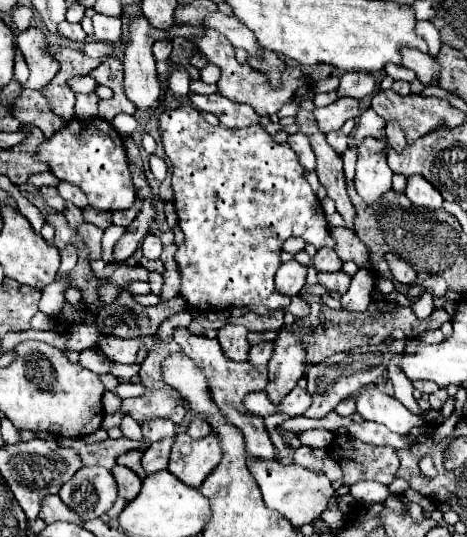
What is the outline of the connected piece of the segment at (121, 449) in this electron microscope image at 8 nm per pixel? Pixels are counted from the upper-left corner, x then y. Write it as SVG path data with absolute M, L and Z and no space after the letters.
M56 437L56 443L60 447L68 447L74 449L78 453L78 457L82 459L84 465L102 465L112 469L116 463L116 457L126 453L128 449L146 449L148 441L132 441L126 437L120 439L106 439L102 443L84 443L82 439L64 439L64 437Z

